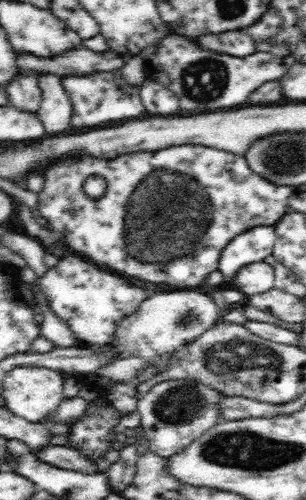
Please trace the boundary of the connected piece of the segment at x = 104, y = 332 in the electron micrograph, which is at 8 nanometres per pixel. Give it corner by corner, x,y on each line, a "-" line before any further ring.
71,253
64,254
53,268
37,280
51,311
65,320
74,337
89,347
102,348
115,340
115,328
125,318
135,314
144,301
155,292
141,290
97,264

